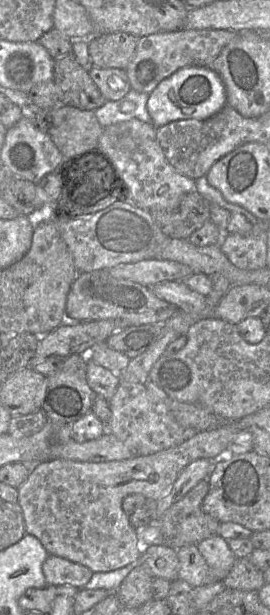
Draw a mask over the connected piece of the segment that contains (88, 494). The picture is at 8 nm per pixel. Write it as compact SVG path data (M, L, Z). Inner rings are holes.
M236 420L228 421L216 428L197 432L179 445L147 456L107 462L56 458L31 465L27 479L17 488L17 503L23 512L26 533L38 538L49 555L83 565L94 573L111 572L138 562L144 548L141 547L136 529L130 522L130 515L122 508L125 497L130 494L142 494L153 500L165 497L188 464L201 458L216 460L227 453L227 448L238 434L235 423Z

